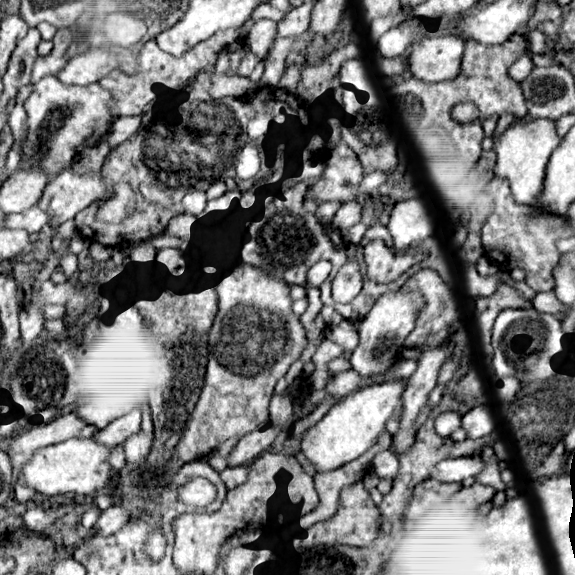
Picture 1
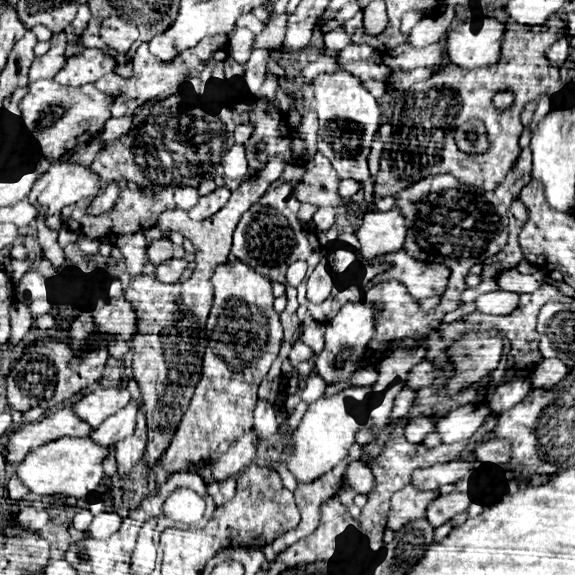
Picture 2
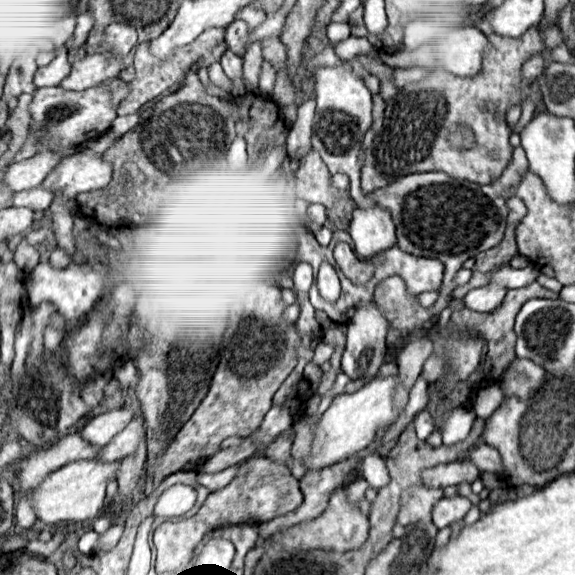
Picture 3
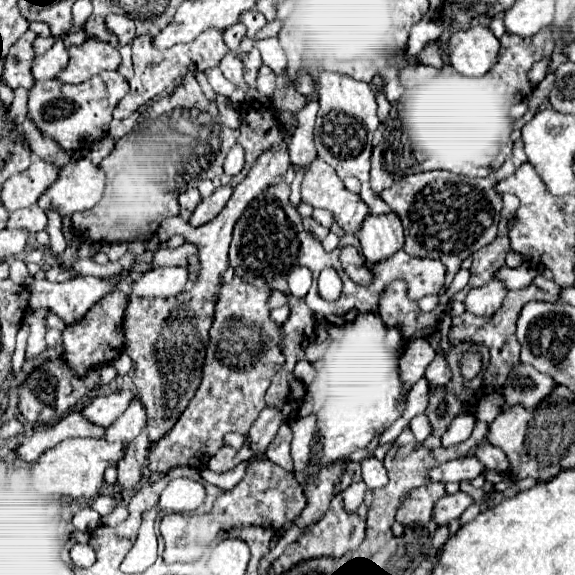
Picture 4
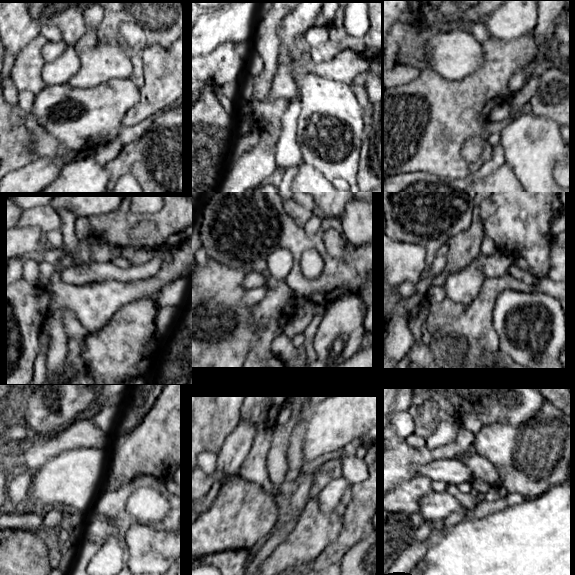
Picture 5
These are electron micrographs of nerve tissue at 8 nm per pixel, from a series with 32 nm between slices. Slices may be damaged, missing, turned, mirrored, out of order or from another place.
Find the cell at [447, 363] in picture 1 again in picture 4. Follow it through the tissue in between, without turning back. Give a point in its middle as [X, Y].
[439, 373]

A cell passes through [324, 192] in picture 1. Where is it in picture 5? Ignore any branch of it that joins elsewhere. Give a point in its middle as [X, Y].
[331, 194]

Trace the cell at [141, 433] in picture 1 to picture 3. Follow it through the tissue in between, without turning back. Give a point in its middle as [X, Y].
[129, 469]

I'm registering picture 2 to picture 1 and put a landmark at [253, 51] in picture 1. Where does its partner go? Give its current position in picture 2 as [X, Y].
[236, 60]

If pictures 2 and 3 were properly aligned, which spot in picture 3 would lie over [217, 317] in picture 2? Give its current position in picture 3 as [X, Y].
[230, 334]

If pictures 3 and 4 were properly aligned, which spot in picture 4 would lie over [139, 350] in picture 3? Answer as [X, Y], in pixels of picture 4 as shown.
[131, 341]

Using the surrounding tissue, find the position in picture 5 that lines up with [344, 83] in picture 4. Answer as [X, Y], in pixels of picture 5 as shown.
[324, 84]

